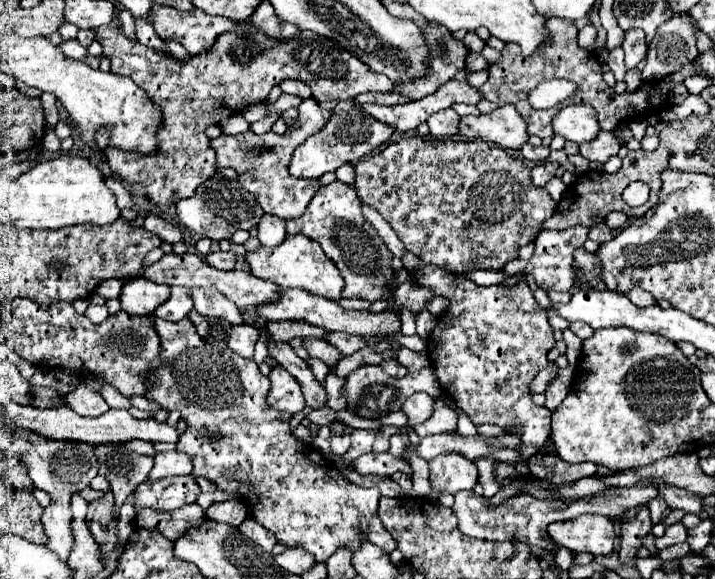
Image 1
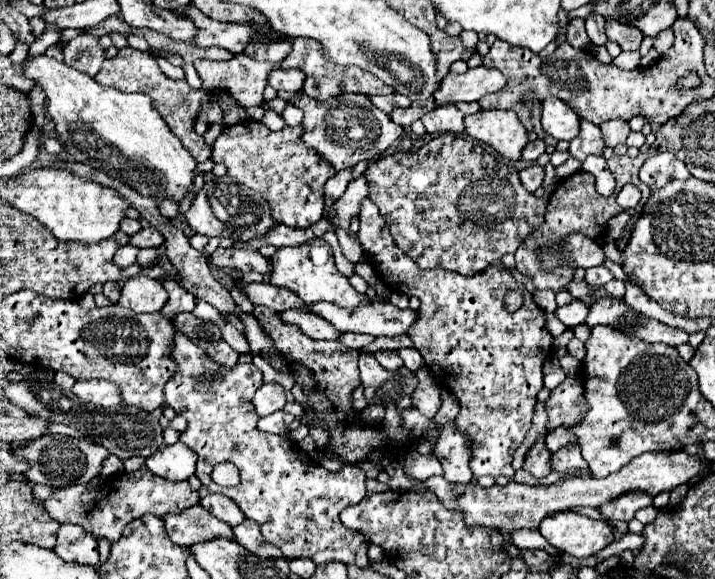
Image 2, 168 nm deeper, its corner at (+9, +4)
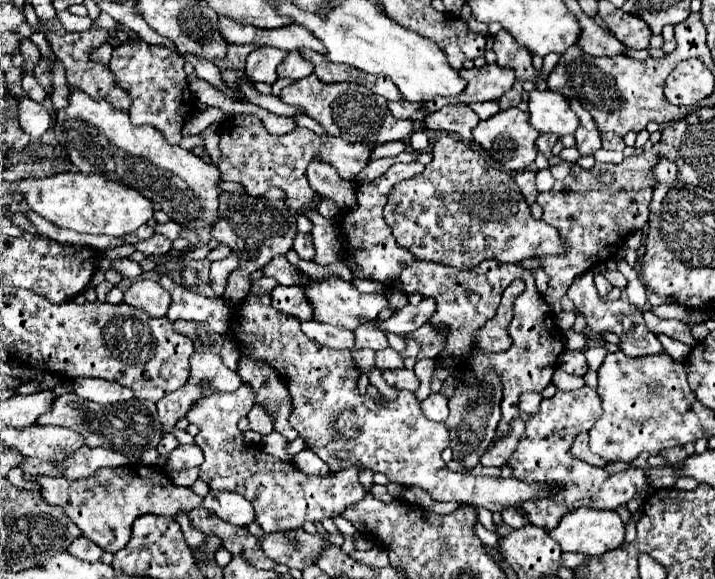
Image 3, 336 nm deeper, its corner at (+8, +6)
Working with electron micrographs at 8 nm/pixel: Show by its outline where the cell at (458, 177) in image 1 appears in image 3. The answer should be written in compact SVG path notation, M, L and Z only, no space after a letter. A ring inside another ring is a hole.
M454 136L438 138L432 150L432 162L424 168L424 172L398 182L390 190L388 202L384 206L384 218L398 246L406 248L416 260L430 260L460 270L470 270L488 258L498 262L520 262L524 258L564 252L558 230L542 220L532 218L522 192L518 192L518 186L514 184L514 178L502 170L488 168L474 144L456 140Z

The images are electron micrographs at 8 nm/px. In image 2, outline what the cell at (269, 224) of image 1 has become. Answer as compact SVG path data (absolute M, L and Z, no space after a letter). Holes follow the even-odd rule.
M323 218L321 222L317 222L317 226L311 226L307 230L293 230L293 228L287 228L287 226L281 226L277 230L273 230L273 234L269 234L269 238L265 238L265 242L247 242L249 248L257 248L259 246L301 246L309 240L313 240L313 236L321 236L325 230L329 230L331 224Z

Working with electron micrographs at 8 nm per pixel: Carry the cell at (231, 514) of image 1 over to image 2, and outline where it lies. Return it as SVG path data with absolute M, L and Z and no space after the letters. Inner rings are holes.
M207 494L201 500L201 506L207 508L211 514L215 514L219 520L227 522L229 526L237 526L245 520L245 514L241 512L241 508L223 494Z

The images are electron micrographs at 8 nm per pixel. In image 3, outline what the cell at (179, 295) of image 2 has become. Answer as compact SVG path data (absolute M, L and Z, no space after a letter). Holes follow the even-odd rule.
M168 274L160 276L160 284L170 292L172 304L168 308L168 318L170 320L200 320L206 322L210 320L210 326L214 332L224 334L230 326L230 308L224 306L224 300L218 298L206 298L200 294L194 294L186 290L184 286L176 284Z

